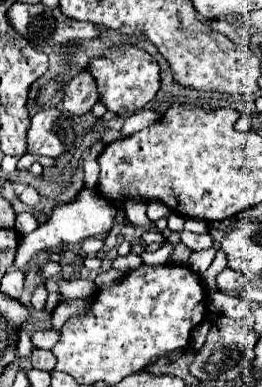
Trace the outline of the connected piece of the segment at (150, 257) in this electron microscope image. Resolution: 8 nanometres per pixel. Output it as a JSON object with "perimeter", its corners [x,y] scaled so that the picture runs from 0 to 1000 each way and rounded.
{"perimeter":[[[622,630],[622,636],[599,641],[599,646],[546,646],[546,651],[538,651],[546,682],[569,682],[569,687],[622,687],[622,682],[645,677],[660,646],[668,646],[668,630]]]}

